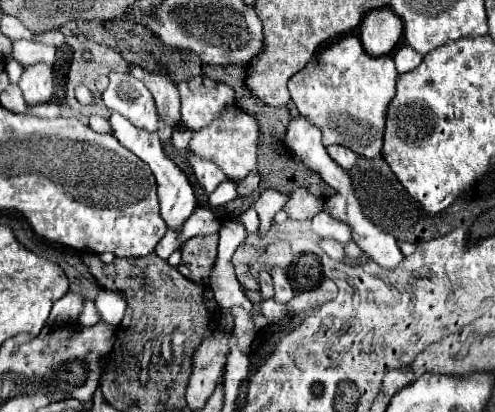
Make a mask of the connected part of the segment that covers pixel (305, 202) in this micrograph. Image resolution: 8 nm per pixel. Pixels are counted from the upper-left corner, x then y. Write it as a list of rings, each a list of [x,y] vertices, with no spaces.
[[[294,189],[290,193],[290,199],[284,205],[286,213],[304,213],[304,219],[312,219],[316,213],[322,211],[322,199],[314,197],[306,189]]]

